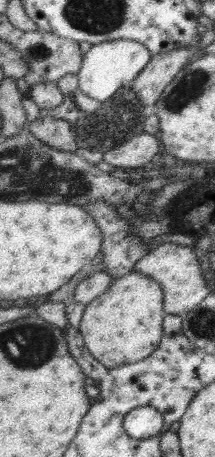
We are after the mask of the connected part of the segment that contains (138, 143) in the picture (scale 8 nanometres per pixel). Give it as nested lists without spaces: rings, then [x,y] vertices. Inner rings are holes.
[[[142,131],[132,135],[132,138],[125,143],[103,153],[103,160],[113,167],[143,167],[154,158],[158,150],[160,150],[158,138]]]

